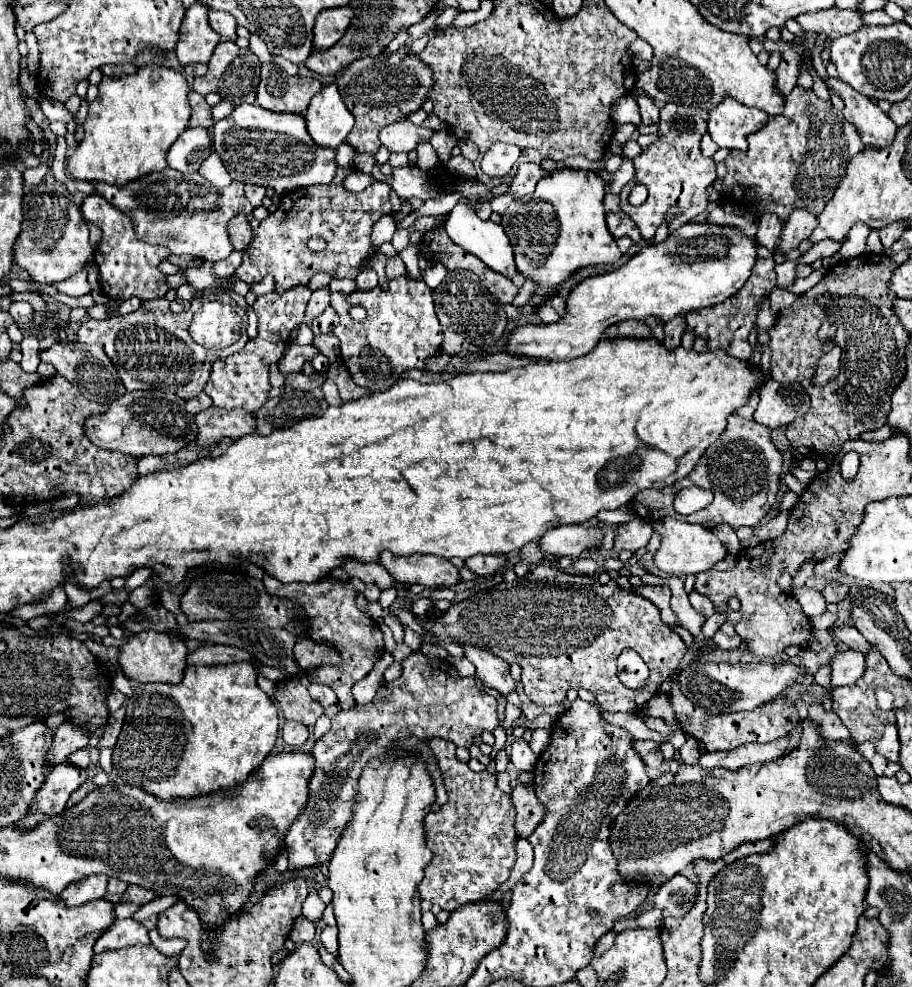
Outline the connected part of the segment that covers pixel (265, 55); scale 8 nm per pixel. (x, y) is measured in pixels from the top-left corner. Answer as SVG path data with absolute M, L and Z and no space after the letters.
M252 34L250 36L249 49L258 57L261 63L270 63L272 61L272 55L258 34Z

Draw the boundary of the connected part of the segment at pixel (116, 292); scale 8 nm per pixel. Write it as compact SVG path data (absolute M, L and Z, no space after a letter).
M88 195L82 203L82 215L86 221L102 229L102 239L94 253L94 263L100 269L100 287L110 299L118 297L120 301L126 301L138 297L142 301L152 301L162 299L168 293L170 287L166 275L158 271L158 265L170 255L168 247L140 241L132 229L130 217L102 199L102 195Z

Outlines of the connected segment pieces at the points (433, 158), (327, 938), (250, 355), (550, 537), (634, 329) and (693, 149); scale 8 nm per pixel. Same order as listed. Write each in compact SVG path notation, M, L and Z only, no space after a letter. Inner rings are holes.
M422 143L422 147L418 147L416 151L418 151L418 163L416 165L422 171L432 171L438 165L438 155L430 143Z
M326 927L322 933L320 933L320 941L322 941L322 945L326 947L326 951L328 953L332 953L334 957L338 957L338 945L336 945L336 941L338 941L338 937L336 937L336 927Z
M296 287L294 291L288 291L286 295L278 293L266 293L260 295L252 309L258 315L258 337L254 341L248 341L242 351L218 359L212 365L212 375L204 387L204 393L212 397L214 407L224 407L224 409L244 409L248 413L256 413L266 401L268 401L268 391L270 381L268 381L268 365L272 361L280 361L284 355L284 349L288 347L288 335L294 327L298 327L304 319L304 309L310 299L310 289L308 287Z
M570 525L570 527L558 527L554 531L548 531L540 539L540 549L546 555L558 555L558 557L578 557L586 549L600 547L604 539L604 533L596 525Z
M626 321L626 323L618 323L614 327L610 327L606 331L608 339L616 337L632 337L632 339L648 339L650 337L650 329L646 327L646 323L634 323L634 321Z
M666 103L664 109L660 109L660 123L658 123L658 135L660 141L652 143L650 147L642 149L642 153L633 160L636 170L636 179L626 183L620 191L620 207L622 211L634 221L634 225L640 229L642 239L652 239L660 223L664 221L666 211L672 205L682 207L684 215L680 215L676 221L670 223L670 229L676 231L684 223L692 221L700 213L704 213L708 205L708 187L716 179L716 163L712 157L704 157L700 151L700 137L706 133L706 121L708 121L708 111L700 107L682 107L674 103ZM674 123L694 123L690 131L680 131L674 127ZM636 183L642 183L648 187L648 199L640 207L632 207L628 203L628 193Z

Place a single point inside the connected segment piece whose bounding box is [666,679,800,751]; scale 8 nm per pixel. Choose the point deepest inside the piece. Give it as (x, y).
(777, 718)

